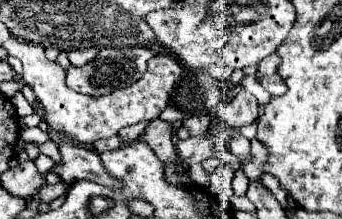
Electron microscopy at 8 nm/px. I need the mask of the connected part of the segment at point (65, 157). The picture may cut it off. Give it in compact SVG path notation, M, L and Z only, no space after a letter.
M60 142L60 154L62 166L53 167L50 172L56 172L68 186L76 180L90 180L112 190L122 190L122 182L106 174L100 156L94 150L72 142Z

